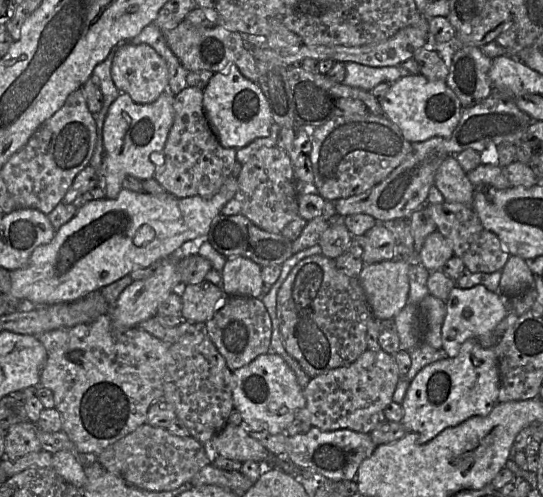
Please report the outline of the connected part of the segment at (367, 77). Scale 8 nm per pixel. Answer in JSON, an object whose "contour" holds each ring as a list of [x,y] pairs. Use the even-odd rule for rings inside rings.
{"contour":[[[355,62],[345,63],[345,85],[371,91],[382,82],[394,83],[410,73],[401,66],[372,67]]]}

